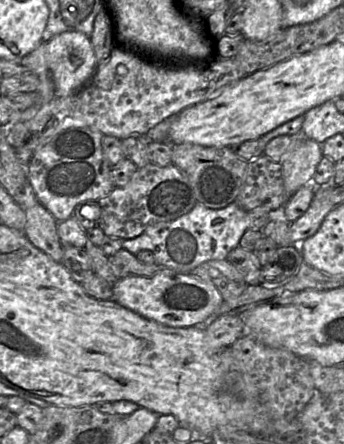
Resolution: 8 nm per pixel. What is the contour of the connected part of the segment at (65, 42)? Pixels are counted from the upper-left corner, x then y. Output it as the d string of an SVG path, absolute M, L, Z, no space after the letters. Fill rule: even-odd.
M78 31L63 32L49 39L45 58L57 97L69 96L84 87L97 67L90 38Z

